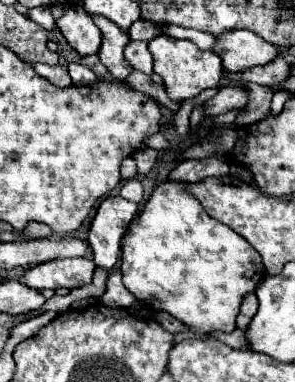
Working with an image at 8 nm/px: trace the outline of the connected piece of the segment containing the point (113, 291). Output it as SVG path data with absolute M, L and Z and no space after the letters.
M113 272L107 278L107 292L101 296L101 302L109 308L131 308L135 296L123 286L121 272Z

